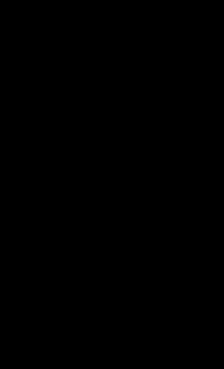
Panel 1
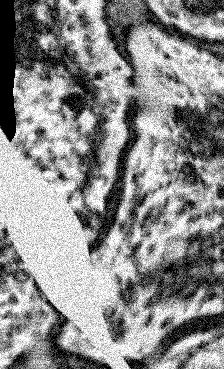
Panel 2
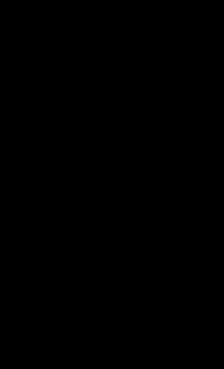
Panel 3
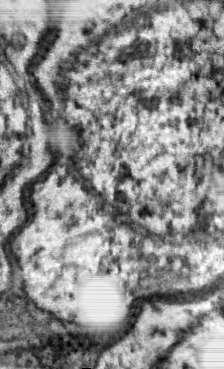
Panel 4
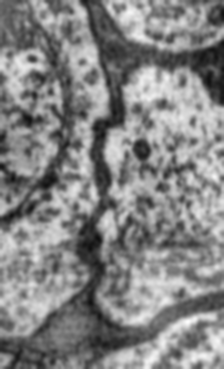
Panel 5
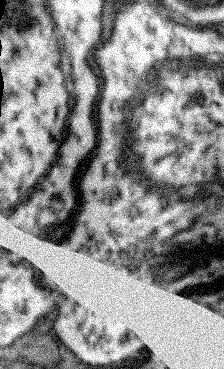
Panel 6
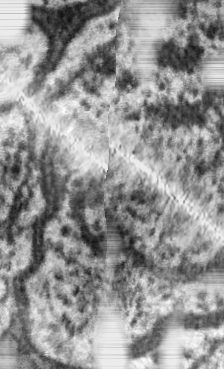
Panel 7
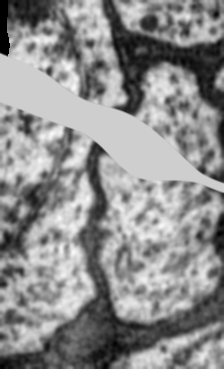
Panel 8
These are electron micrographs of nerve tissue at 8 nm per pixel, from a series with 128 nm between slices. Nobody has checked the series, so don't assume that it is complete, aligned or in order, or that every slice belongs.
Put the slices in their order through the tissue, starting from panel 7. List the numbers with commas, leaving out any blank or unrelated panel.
7, 4, 6, 2, 5, 8

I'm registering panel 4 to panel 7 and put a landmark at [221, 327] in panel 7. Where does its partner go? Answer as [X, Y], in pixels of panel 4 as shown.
[211, 303]

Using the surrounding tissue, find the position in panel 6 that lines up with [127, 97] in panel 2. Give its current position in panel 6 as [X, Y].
[100, 76]

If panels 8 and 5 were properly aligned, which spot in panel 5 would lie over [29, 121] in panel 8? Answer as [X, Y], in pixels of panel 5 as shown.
[35, 101]

